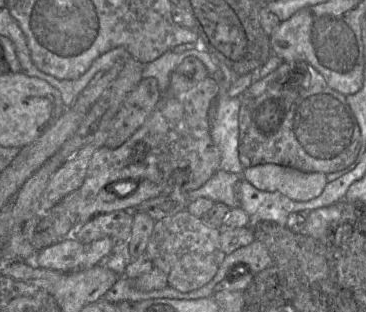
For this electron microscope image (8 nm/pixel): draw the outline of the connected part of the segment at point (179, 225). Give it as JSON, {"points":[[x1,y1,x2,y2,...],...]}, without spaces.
{"points":[[183,210,155,222,146,253,153,265,165,273,169,286,180,292,194,291,214,277,226,256,220,246,220,230]]}

